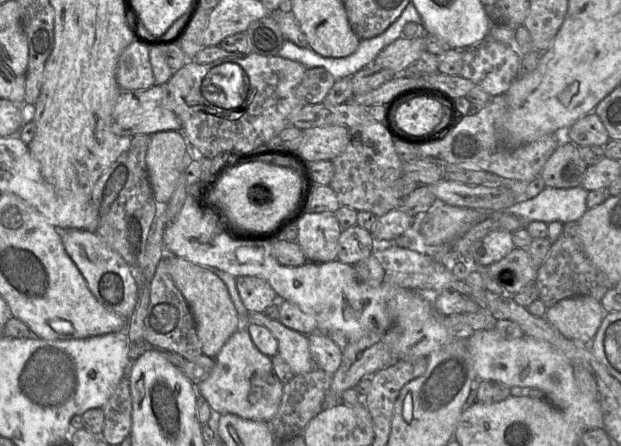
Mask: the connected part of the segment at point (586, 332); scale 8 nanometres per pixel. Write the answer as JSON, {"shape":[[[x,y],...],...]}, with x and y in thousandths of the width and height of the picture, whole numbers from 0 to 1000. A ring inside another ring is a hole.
{"shape":[[[947,664],[905,670],[882,688],[878,713],[915,760],[948,774],[960,751],[974,697],[965,673]]]}

